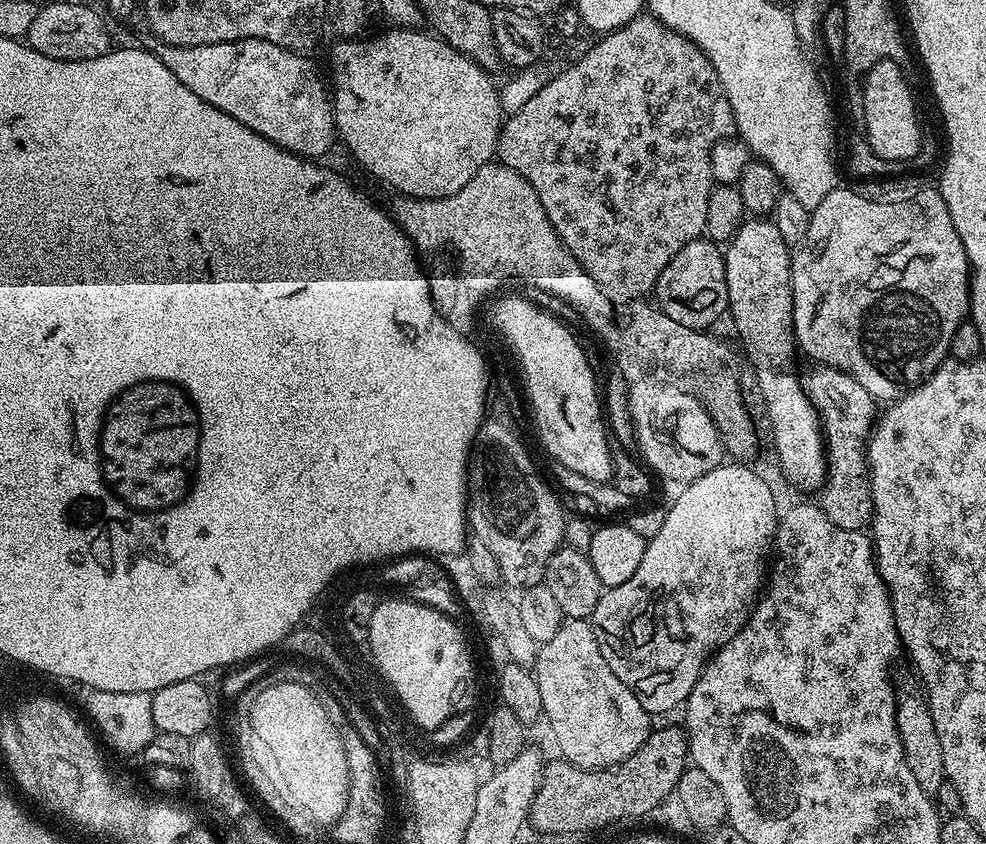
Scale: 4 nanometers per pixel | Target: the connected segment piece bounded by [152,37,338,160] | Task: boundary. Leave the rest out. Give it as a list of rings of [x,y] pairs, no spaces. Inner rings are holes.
[[[252,37],[234,42],[210,43],[206,46],[174,47],[158,42],[153,45],[155,56],[188,90],[197,94],[204,102],[210,103],[223,113],[237,118],[244,126],[249,126],[255,133],[262,134],[268,141],[280,148],[316,160],[322,158],[337,141],[336,112],[333,110],[331,95],[315,66],[303,55],[264,39]]]

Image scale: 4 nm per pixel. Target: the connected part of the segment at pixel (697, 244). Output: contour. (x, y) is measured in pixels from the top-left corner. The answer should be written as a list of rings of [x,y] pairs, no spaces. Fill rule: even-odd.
[[[701,238],[686,242],[662,270],[654,289],[659,311],[682,326],[707,329],[720,315],[728,312],[726,266],[721,245],[717,241]]]

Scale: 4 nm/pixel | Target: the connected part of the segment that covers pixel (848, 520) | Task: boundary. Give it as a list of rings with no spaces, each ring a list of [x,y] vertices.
[[[812,366],[808,373],[800,376],[804,393],[812,399],[812,405],[820,416],[826,455],[828,475],[819,493],[821,510],[842,530],[863,532],[872,522],[872,485],[868,478],[868,438],[878,419],[878,401],[850,374],[837,368]]]

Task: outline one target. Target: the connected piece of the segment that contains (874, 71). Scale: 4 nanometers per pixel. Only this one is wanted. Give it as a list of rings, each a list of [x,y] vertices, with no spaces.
[[[878,62],[864,76],[865,132],[868,144],[880,159],[910,162],[916,150],[916,120],[912,120],[912,100],[904,80],[892,64]]]

